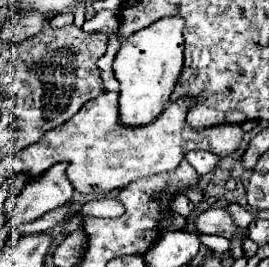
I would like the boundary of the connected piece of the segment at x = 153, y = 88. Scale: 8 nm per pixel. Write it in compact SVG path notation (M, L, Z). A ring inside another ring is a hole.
M169 16L123 40L113 62L115 78L121 84L119 124L133 128L151 124L163 112L183 68L183 24L181 16Z

